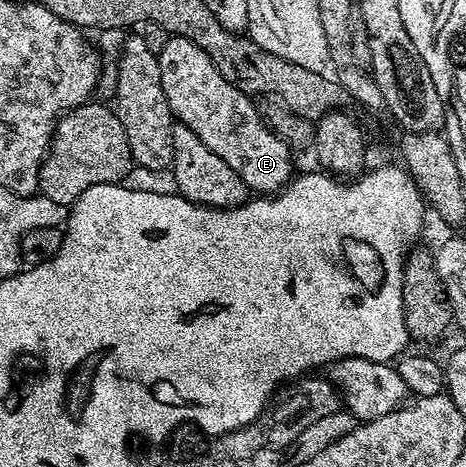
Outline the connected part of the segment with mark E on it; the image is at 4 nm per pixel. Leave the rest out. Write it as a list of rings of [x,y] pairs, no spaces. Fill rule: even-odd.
[[[170,36],[165,45],[157,52],[159,64],[161,65],[161,89],[165,89],[165,97],[169,101],[169,109],[172,116],[178,122],[184,123],[229,169],[233,169],[245,181],[245,185],[255,193],[278,193],[291,182],[293,170],[291,171],[291,156],[293,150],[290,145],[278,135],[277,132],[268,127],[266,120],[260,115],[256,100],[246,95],[241,89],[237,89],[221,73],[217,73],[217,65],[209,61],[205,49],[197,49],[193,41],[185,41],[185,37]]]

